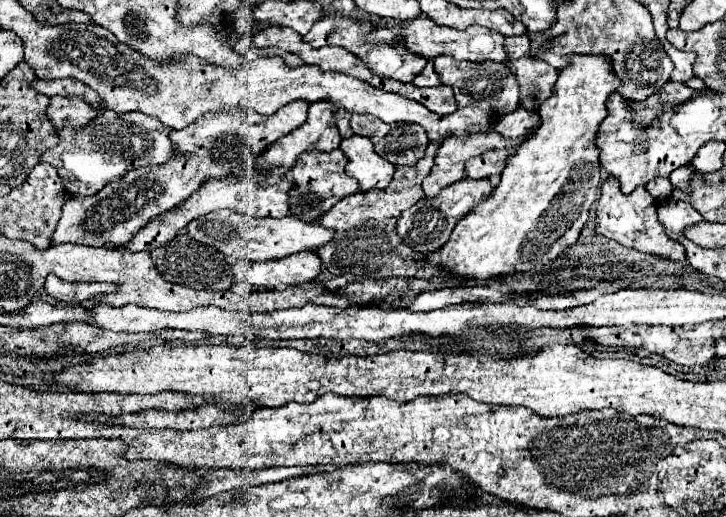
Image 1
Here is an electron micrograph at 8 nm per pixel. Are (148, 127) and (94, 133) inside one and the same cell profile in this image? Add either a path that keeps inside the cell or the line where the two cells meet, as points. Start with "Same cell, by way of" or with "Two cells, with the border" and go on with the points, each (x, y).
Same cell, by way of (121, 134), (107, 137)

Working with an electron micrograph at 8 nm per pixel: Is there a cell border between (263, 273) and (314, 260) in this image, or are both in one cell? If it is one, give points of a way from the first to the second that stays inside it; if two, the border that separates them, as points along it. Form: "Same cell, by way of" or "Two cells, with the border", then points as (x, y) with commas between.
Same cell, by way of (265, 275), (297, 263)

